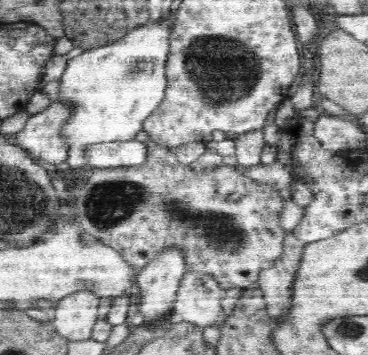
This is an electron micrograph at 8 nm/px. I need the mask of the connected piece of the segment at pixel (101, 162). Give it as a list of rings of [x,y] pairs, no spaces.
[[[137,140],[93,144],[87,148],[85,162],[91,168],[117,168],[142,165],[149,149]]]

